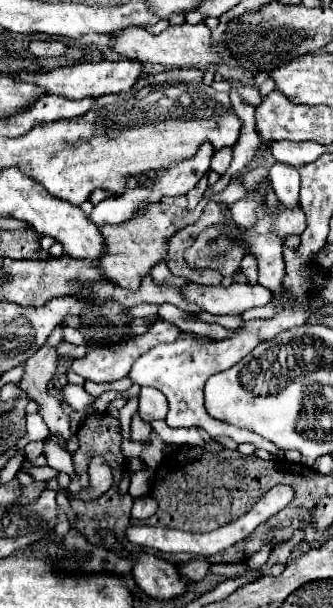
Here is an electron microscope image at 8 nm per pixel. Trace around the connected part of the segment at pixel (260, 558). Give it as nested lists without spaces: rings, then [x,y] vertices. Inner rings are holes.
[[[268,543],[268,545],[264,545],[260,551],[256,551],[256,553],[254,553],[254,555],[248,559],[248,567],[252,567],[252,569],[256,569],[256,567],[262,567],[262,565],[268,561],[268,557],[270,557],[272,549],[274,549],[274,543]]]

